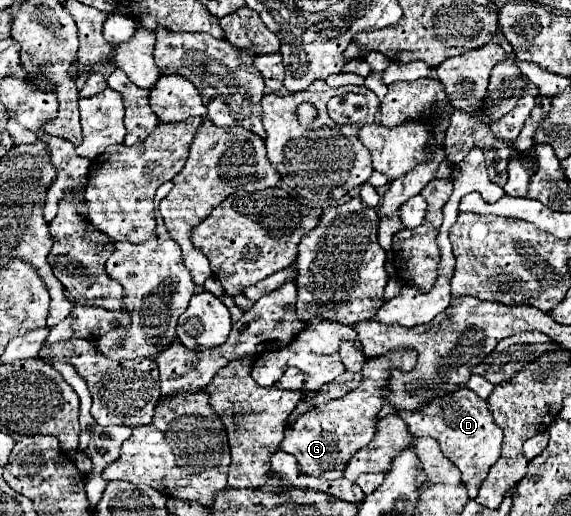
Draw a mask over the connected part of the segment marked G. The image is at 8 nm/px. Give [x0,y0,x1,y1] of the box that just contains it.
[279,348,417,480]

